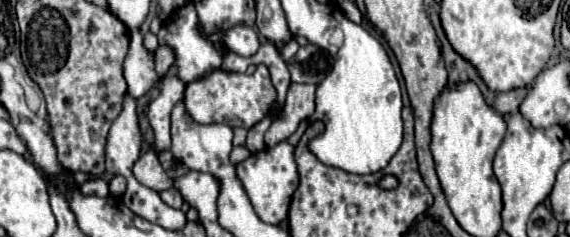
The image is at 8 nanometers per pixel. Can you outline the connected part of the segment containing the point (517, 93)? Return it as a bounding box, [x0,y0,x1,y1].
[493,87,529,115]

